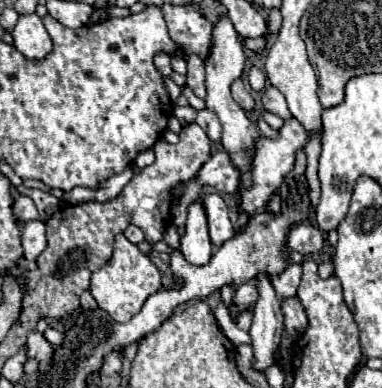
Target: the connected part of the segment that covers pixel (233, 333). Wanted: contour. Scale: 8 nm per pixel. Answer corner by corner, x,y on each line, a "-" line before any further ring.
220,298
214,310
214,315
222,332
235,346
251,344
252,340
249,333
239,329
237,325
233,323
229,314
228,307
223,304

